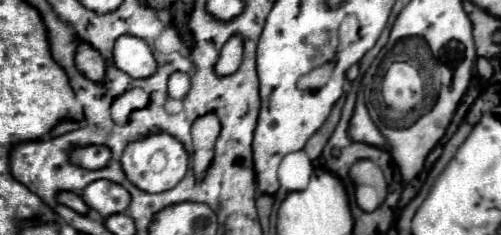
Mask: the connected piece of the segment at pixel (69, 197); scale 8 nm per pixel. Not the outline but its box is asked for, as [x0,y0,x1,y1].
[58,191,90,215]

